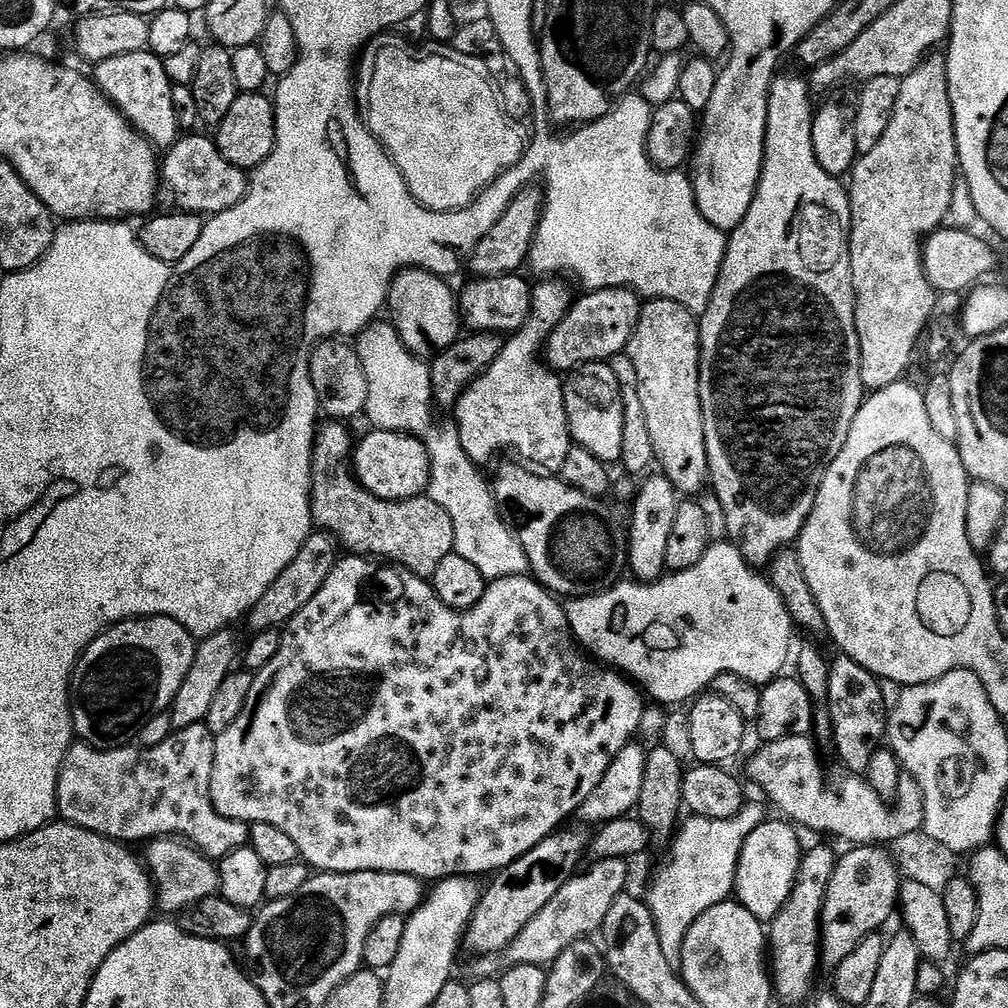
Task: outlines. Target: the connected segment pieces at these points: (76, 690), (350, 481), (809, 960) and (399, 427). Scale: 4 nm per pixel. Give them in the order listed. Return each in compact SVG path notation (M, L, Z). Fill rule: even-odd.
M146 616L124 620L88 643L72 670L74 732L93 748L127 745L144 724L167 713L194 662L197 641L176 620Z
M316 440L312 445L312 471L310 473L312 477L312 489L310 495L311 507L312 507L312 523L317 529L326 531L330 533L331 536L336 537L337 545L345 553L355 554L358 556L366 556L369 558L377 558L376 556L381 556L381 561L391 562L393 565L399 566L405 573L411 574L413 577L423 577L430 578L434 572L435 567L438 566L440 562L448 555L454 552L456 543L454 542L454 526L450 522L450 514L446 514L446 510L442 510L442 506L438 506L433 500L429 500L427 495L421 494L419 496L413 496L411 500L383 500L378 498L374 494L370 494L365 491L363 487L350 475L349 469L347 467L339 468L336 465L336 460L340 460L349 455L351 451L352 444L346 440Z
M824 844L818 845L817 848L810 849L809 852L807 849L807 851L805 851L800 857L800 869L796 874L796 881L792 886L792 893L790 894L786 903L784 903L784 905L782 906L782 910L775 916L775 918L772 921L770 921L770 927L767 929L766 944L767 947L770 949L770 979L775 995L779 997L779 999L781 996L781 998L784 999L785 1002L788 1004L800 1004L812 992L812 983L814 983L816 980L816 964L818 968L818 963L821 961L820 951L818 949L818 923L820 921L820 907L824 904L824 894L828 889L828 883L830 882L830 878L834 874L834 870L836 869L837 859L837 853L832 853L831 850L828 849L827 846Z
M373 322L355 337L356 357L360 359L362 374L368 387L364 412L373 429L381 432L407 432L415 434L428 446L428 461L440 470L444 456L440 452L456 452L455 431L439 432L432 425L430 405L430 368L421 357L413 355L400 341L391 323Z

